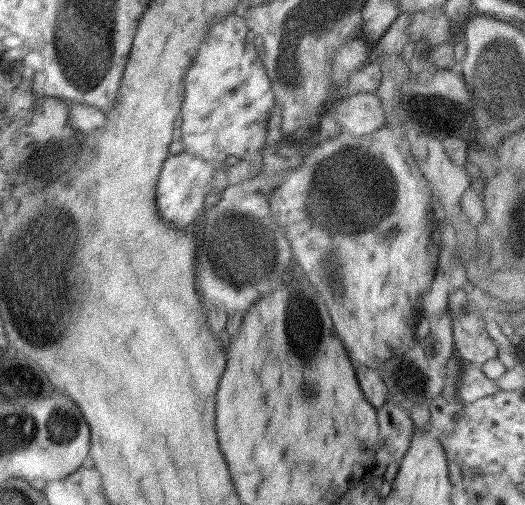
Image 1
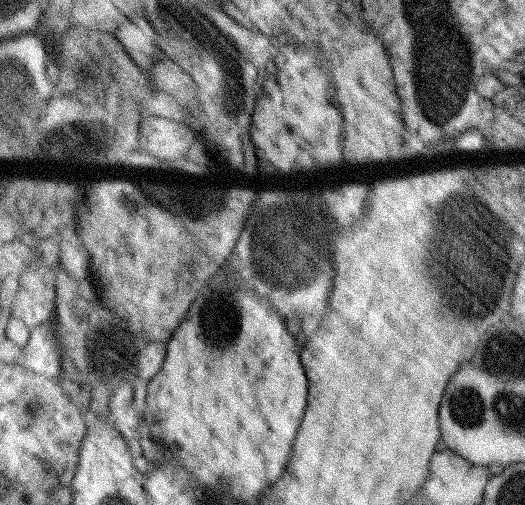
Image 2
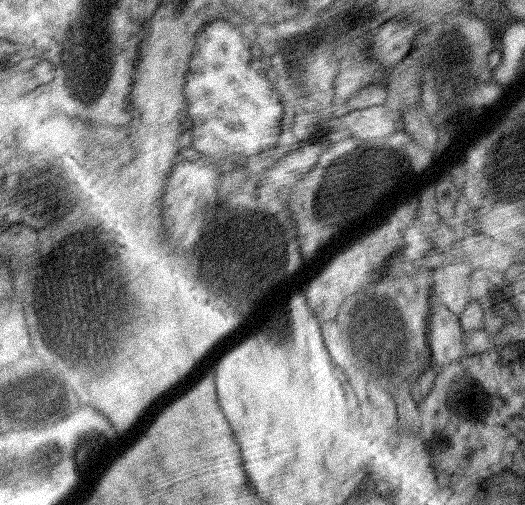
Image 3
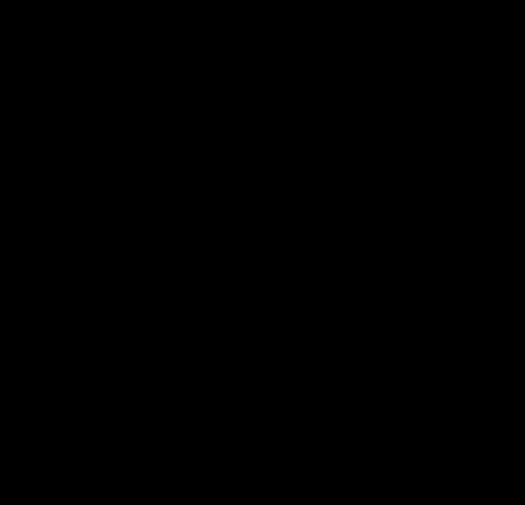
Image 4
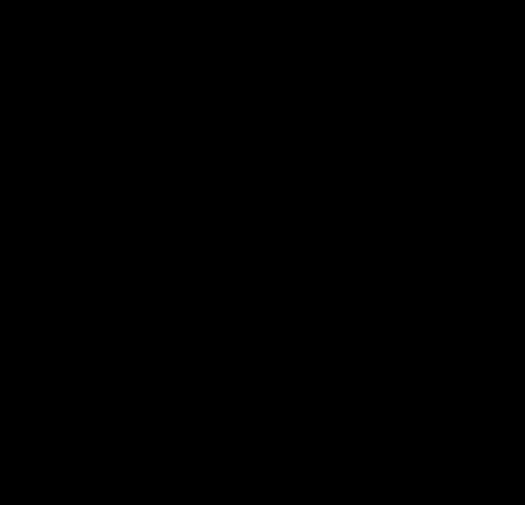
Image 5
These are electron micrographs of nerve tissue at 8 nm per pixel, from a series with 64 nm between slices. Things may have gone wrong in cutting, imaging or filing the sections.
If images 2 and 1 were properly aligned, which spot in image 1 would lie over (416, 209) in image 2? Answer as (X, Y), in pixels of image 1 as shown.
(103, 225)

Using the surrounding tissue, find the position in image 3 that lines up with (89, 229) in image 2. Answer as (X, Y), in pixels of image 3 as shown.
(408, 211)

